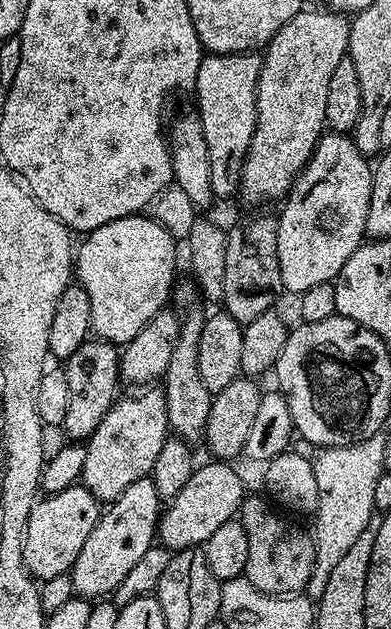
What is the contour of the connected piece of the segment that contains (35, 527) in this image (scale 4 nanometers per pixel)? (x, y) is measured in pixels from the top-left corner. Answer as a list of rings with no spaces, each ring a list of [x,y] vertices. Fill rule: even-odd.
[[[81,484],[54,491],[43,498],[34,503],[28,514],[22,546],[24,567],[34,579],[41,582],[67,574],[72,569],[101,511],[99,501]]]

